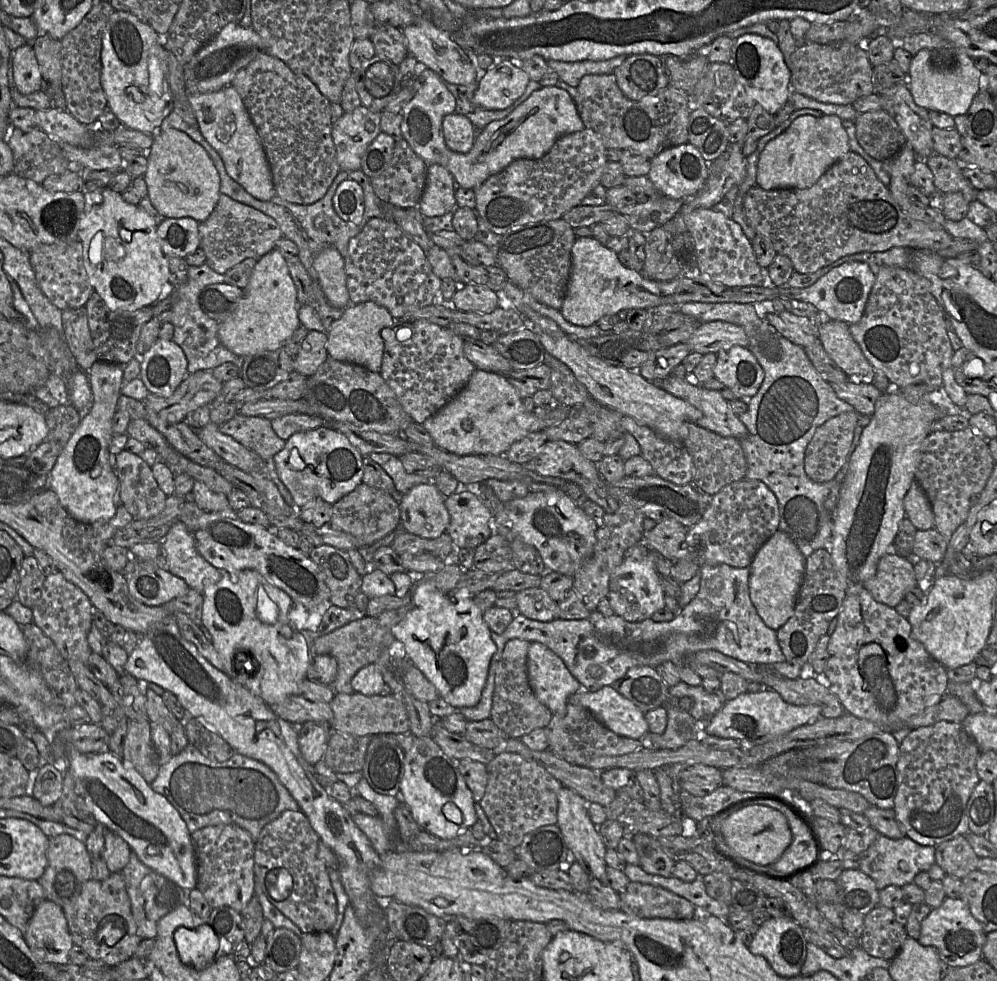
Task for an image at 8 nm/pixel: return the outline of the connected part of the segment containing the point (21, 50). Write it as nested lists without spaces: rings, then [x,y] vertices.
[[[26,44],[13,51],[13,79],[18,91],[29,94],[44,89],[44,80],[32,44]]]

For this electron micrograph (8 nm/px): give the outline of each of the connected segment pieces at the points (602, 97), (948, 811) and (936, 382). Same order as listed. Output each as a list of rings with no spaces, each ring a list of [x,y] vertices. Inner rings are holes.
[[[589,74],[581,78],[574,102],[586,128],[594,130],[607,148],[629,149],[651,160],[663,150],[688,141],[688,122],[692,111],[691,96],[683,90],[669,85],[656,95],[634,101],[627,98],[617,85],[615,75]]]
[[[939,721],[912,730],[899,744],[899,787],[893,810],[905,835],[922,846],[937,846],[969,833],[965,807],[980,781],[976,762],[981,750],[962,724]]]
[[[882,267],[876,274],[875,284],[869,295],[861,320],[849,325],[850,332],[875,371],[883,372],[894,389],[922,384],[929,391],[940,390],[943,372],[952,367],[955,350],[948,337],[944,313],[931,290],[930,281],[912,268]]]

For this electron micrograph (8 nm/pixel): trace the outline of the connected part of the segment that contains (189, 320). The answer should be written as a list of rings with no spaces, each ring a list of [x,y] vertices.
[[[206,263],[201,266],[188,265],[186,283],[175,287],[172,310],[174,327],[173,341],[181,348],[188,361],[188,374],[198,371],[212,371],[217,366],[231,362],[241,368],[243,358],[227,349],[220,341],[218,329],[220,323],[207,316],[199,304],[200,292],[208,285],[225,283],[225,276],[210,268]]]

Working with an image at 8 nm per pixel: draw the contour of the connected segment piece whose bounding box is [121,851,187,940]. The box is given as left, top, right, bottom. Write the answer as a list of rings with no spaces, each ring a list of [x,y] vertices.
[[[131,851],[129,861],[122,869],[121,874],[124,878],[126,891],[130,899],[138,936],[142,940],[155,939],[157,936],[158,921],[180,904],[187,905],[187,892],[144,865],[134,851]]]

